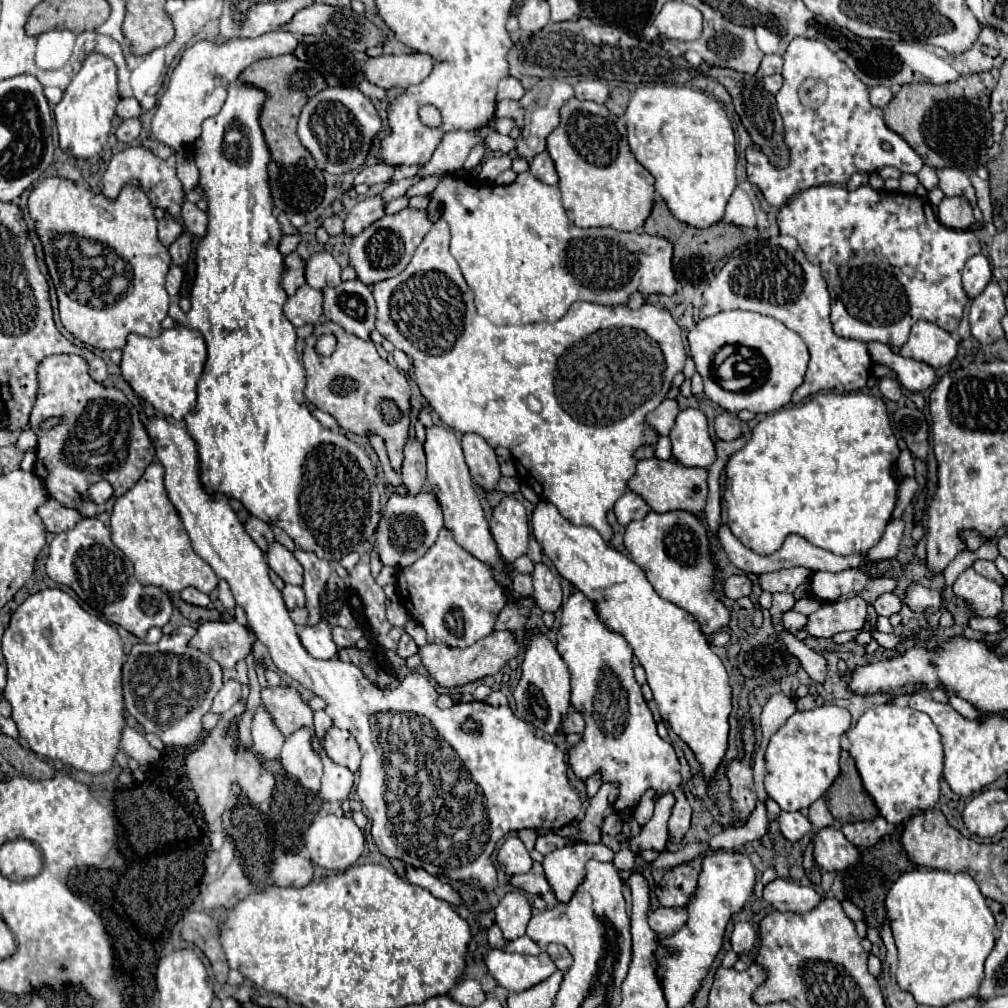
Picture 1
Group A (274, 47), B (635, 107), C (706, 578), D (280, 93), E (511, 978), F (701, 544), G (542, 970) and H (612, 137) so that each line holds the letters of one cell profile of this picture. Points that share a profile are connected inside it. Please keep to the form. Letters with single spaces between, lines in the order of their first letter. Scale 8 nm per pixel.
A
B
C F
D
E G
H

